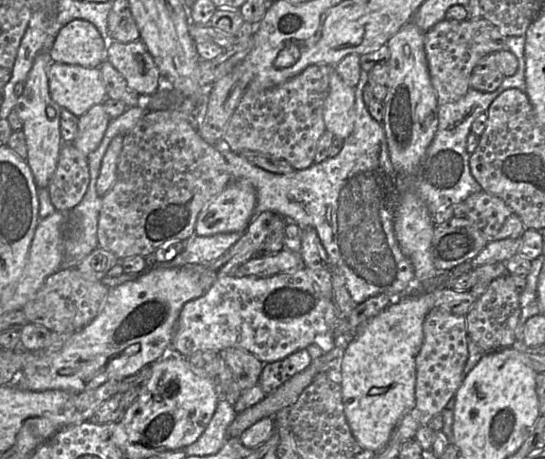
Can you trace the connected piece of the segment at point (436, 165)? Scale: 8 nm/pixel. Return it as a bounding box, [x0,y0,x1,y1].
[416,36,526,216]

